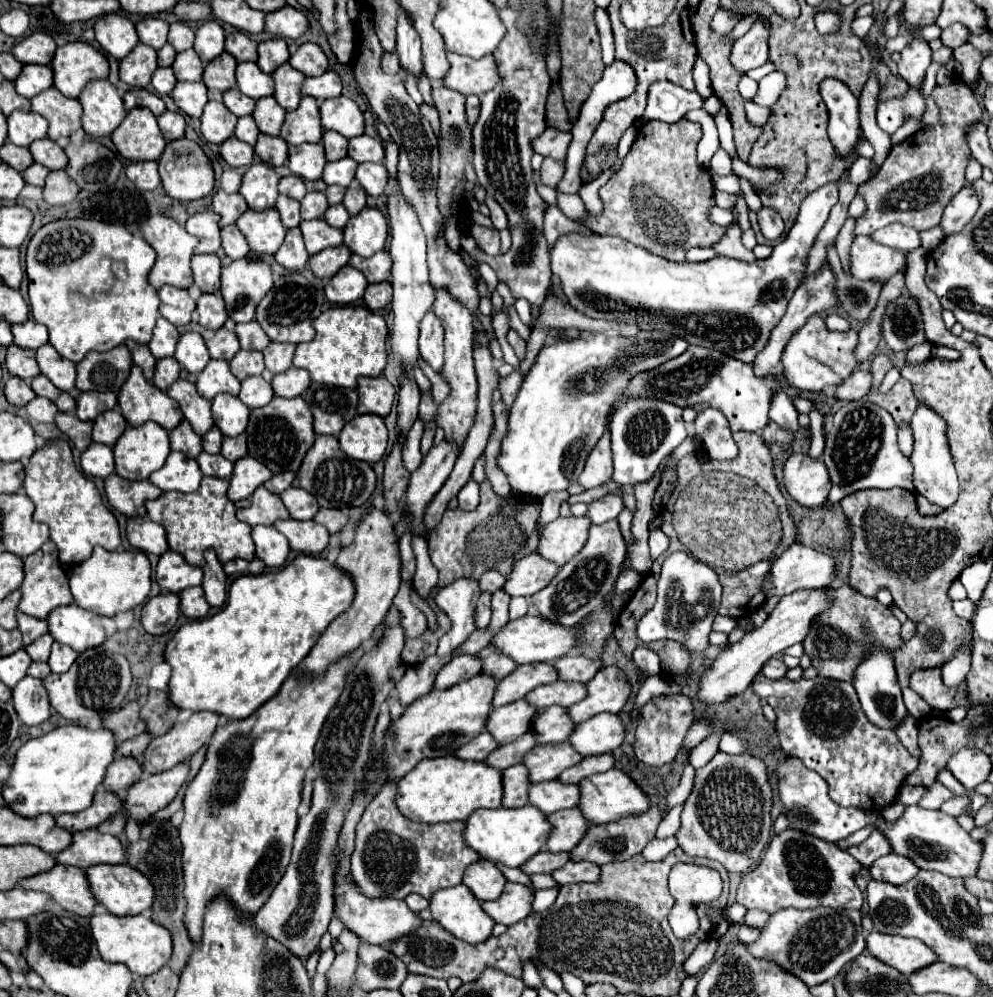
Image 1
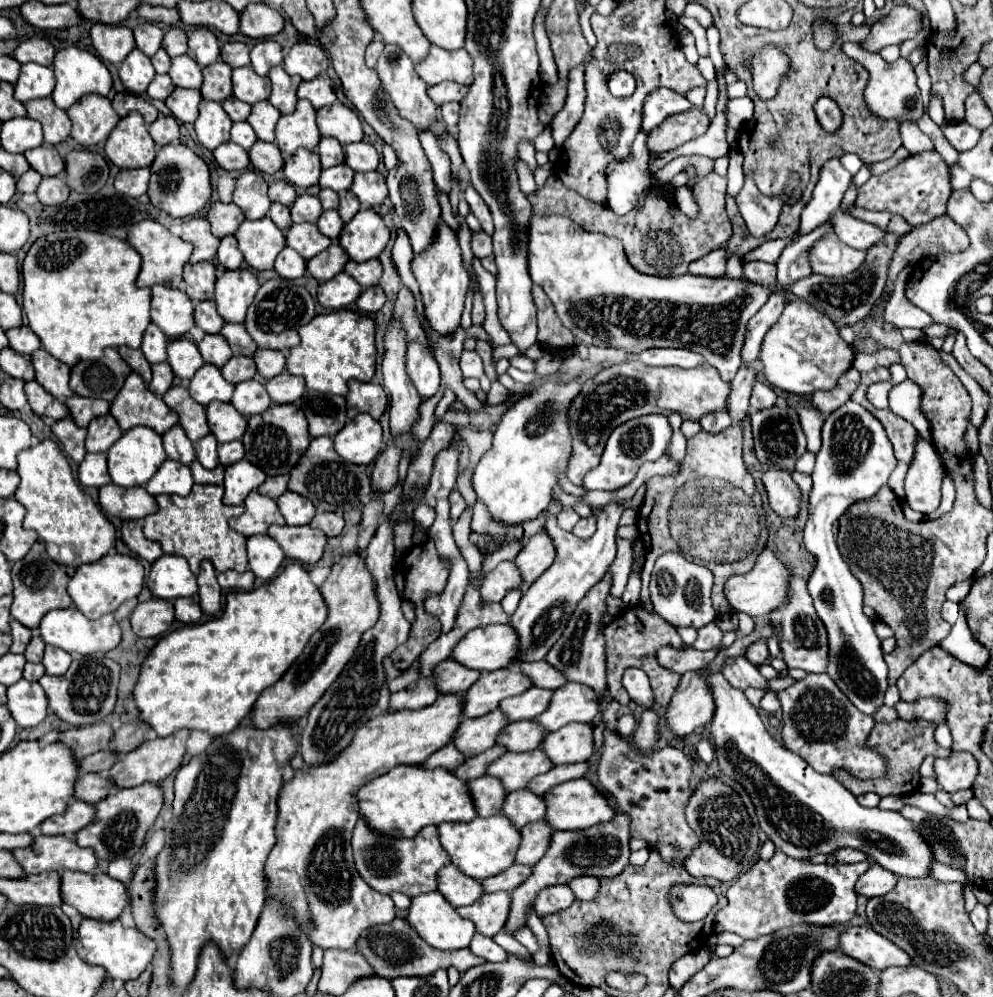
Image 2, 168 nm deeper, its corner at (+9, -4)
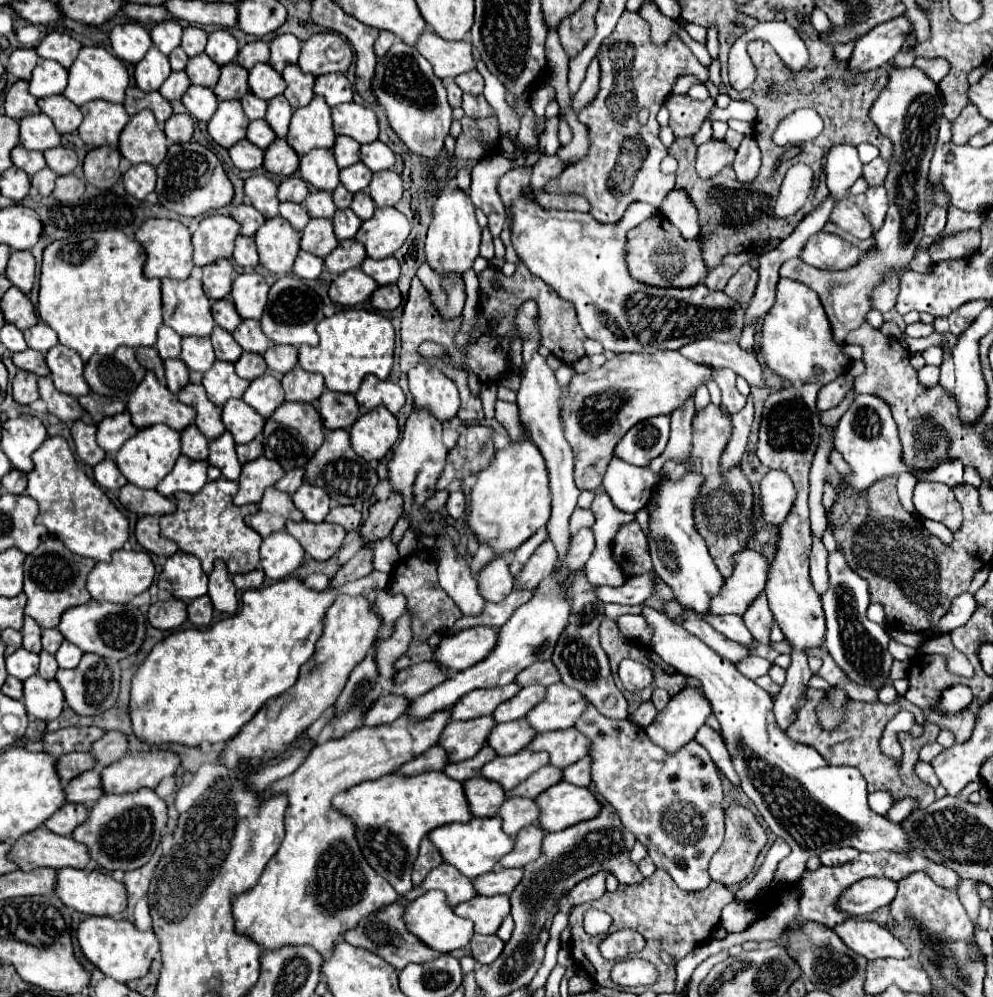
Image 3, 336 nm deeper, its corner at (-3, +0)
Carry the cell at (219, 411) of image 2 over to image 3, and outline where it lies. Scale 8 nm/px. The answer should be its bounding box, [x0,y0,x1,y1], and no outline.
[222,399,266,443]

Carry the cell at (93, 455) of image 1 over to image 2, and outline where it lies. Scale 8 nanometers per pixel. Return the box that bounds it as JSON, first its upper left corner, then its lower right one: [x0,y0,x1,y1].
[78,453,110,487]

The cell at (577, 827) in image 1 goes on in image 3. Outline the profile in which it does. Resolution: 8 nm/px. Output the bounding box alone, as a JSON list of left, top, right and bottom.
[498,823,544,867]

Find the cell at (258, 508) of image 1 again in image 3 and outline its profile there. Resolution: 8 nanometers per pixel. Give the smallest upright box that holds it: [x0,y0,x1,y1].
[244,487,302,537]

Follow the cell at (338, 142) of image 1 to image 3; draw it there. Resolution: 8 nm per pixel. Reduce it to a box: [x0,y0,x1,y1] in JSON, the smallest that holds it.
[334,137,360,169]

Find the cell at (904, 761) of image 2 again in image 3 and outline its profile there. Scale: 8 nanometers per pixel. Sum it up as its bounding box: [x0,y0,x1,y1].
[786,689,940,809]

